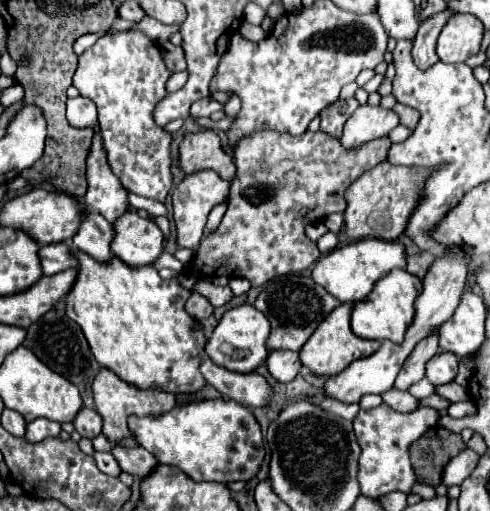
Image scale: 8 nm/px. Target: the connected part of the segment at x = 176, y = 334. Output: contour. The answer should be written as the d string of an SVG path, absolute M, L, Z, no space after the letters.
M73 250L73 256L79 264L75 284L65 298L65 314L81 326L95 360L113 370L121 380L139 388L155 386L175 394L191 394L193 390L201 390L205 380L199 376L199 364L203 362L205 336L201 330L193 328L195 320L185 312L185 300L191 296L191 290L183 288L177 278L163 280L151 264L133 268L117 256L103 264L81 250Z

